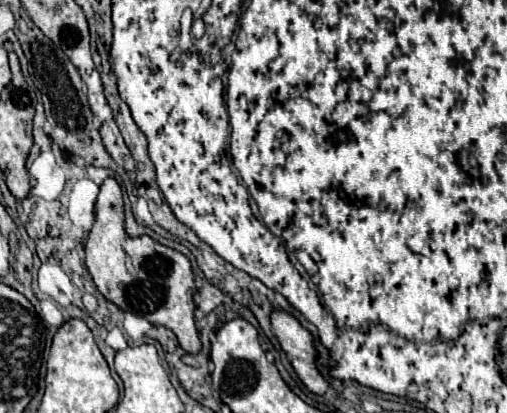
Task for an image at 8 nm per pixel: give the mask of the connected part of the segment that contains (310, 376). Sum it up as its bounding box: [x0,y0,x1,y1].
[271,310,331,396]

